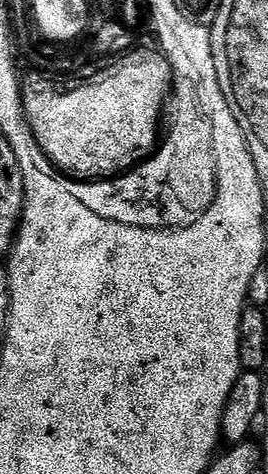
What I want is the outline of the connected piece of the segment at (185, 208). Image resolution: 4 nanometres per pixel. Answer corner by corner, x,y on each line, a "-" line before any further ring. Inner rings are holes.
190,77
187,81
183,81
179,85
179,93
176,98
178,110
175,112
176,124
173,126
172,138
163,149
159,149
159,153
155,157
146,159
143,163
138,163
132,170
126,171
128,179
120,179
120,182
110,182
113,187
117,187
117,191
129,191
129,195
137,195
137,191
141,191
141,187
145,187
145,191
141,191
141,195
137,195
137,199
141,199
141,207
145,207
145,203
149,203
149,207
157,207
157,199
165,199
165,211
173,211
173,215
181,215
181,219
190,219
188,214
202,213
210,207
213,199
217,196
217,166
213,164
213,138
211,137
211,121
207,117
207,113
203,113
201,102
197,96
197,81
-
137,175
141,175
141,179
145,179
145,183
141,183
141,187
137,187

